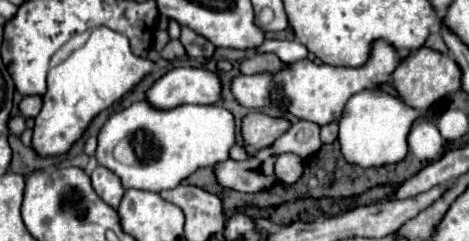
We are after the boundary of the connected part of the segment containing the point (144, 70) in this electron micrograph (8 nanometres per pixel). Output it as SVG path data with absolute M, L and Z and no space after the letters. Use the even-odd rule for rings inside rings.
M100 26L92 30L88 42L70 54L62 64L48 72L48 92L44 106L36 116L32 150L40 158L68 154L70 148L82 138L90 122L108 106L118 102L124 94L134 90L154 68L154 62L132 54L130 42L124 34Z

